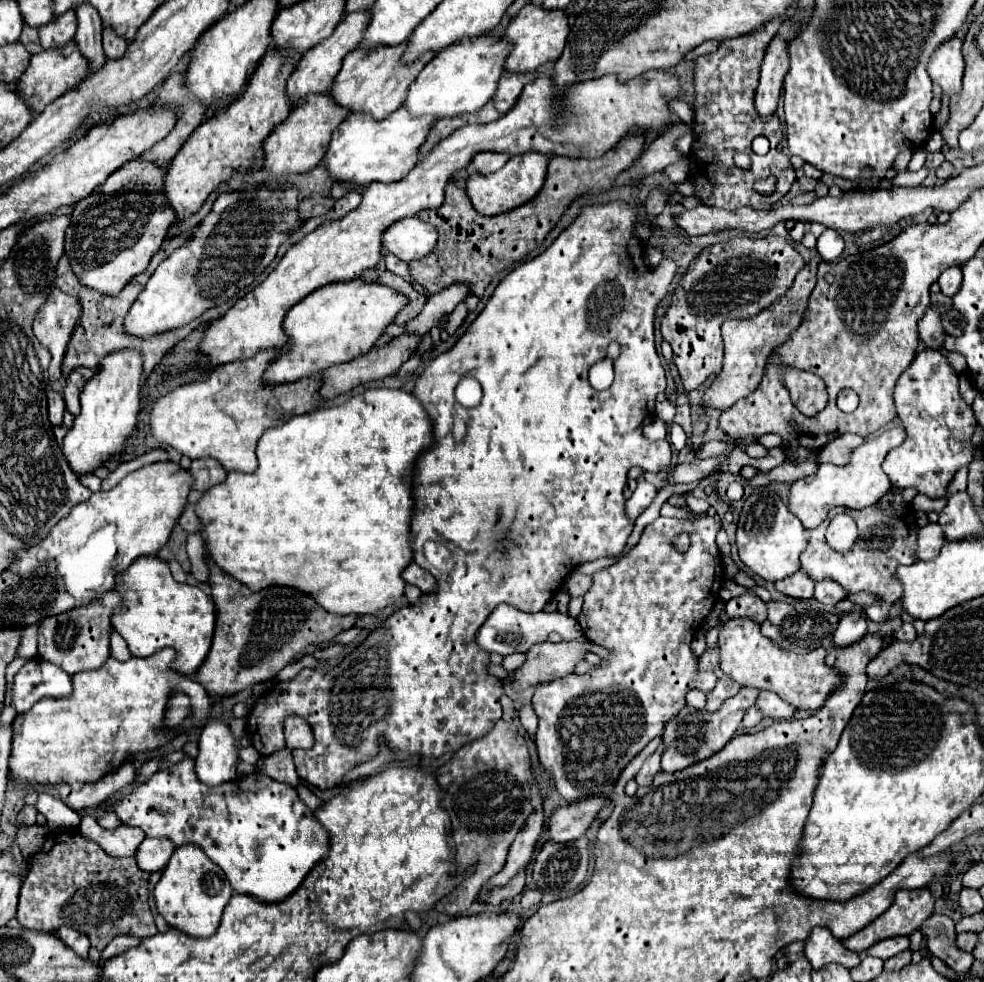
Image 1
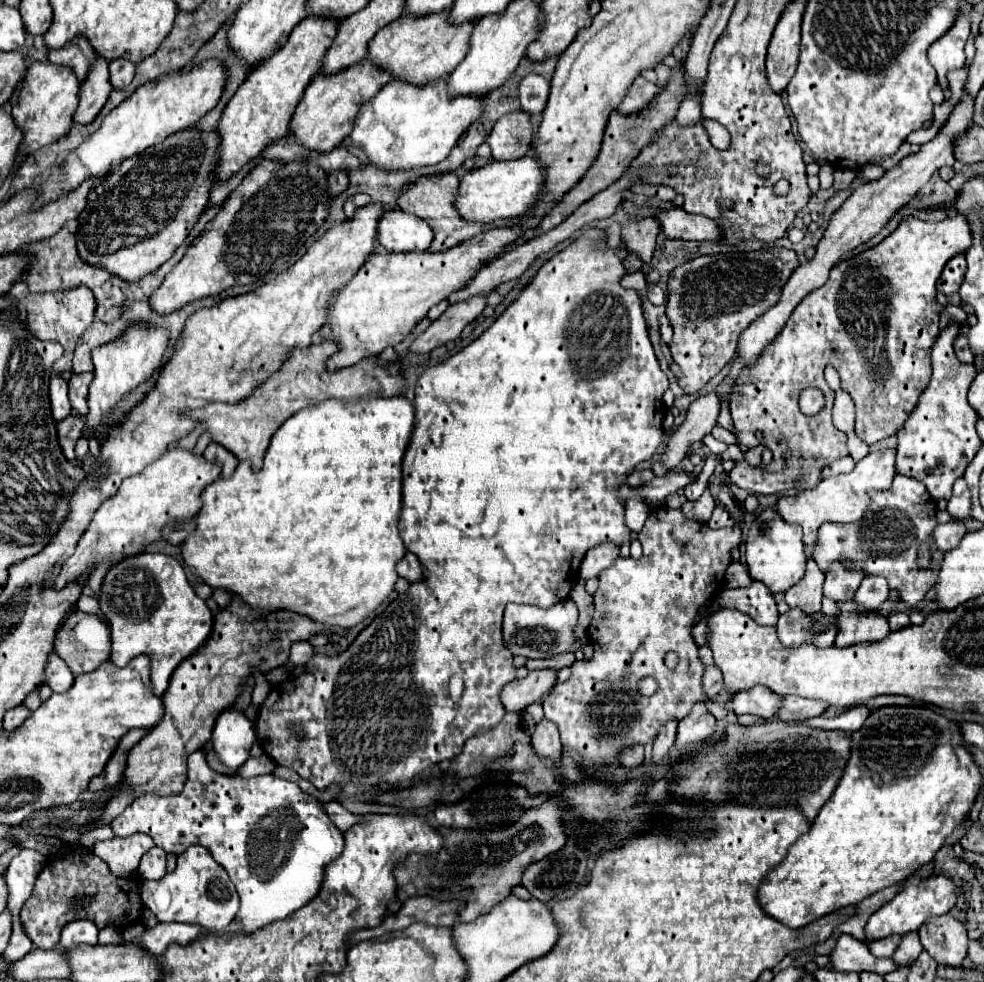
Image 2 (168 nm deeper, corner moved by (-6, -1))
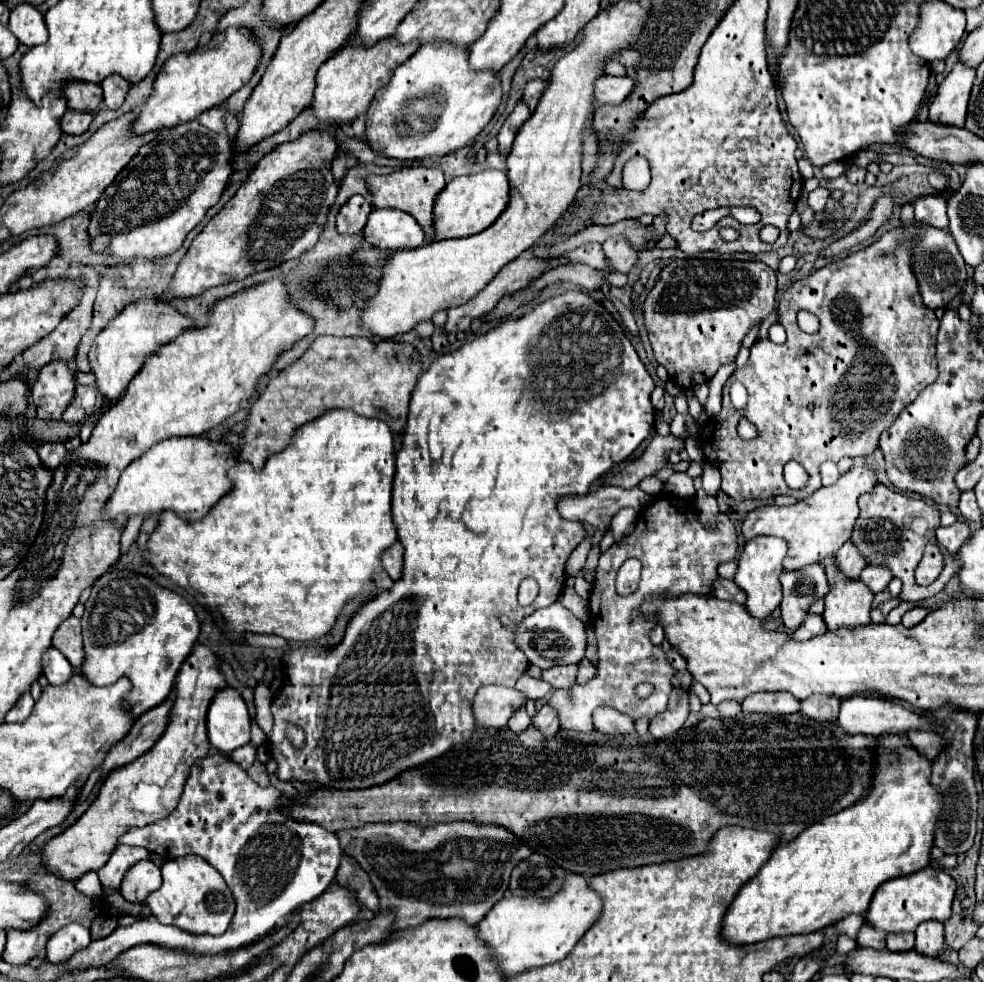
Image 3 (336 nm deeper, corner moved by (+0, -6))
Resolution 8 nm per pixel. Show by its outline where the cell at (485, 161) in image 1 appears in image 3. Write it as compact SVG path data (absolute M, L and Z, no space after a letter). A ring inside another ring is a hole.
M519 101L517 107L513 109L513 113L505 119L501 131L497 133L497 141L499 141L499 149L497 149L497 151L499 151L499 153L503 153L503 155L509 153L509 149L511 149L511 145L513 145L513 139L515 139L515 135L517 135L517 131L519 131L519 127L529 119L529 115L531 115L529 107L527 107L523 101Z

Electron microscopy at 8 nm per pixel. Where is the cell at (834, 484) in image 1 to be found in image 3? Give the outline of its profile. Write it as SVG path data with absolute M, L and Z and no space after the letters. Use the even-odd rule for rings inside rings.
M855 465L839 477L831 487L821 487L811 497L797 501L787 507L765 505L751 511L743 521L743 537L753 539L757 535L775 535L789 543L789 553L785 557L785 569L801 569L813 563L821 563L825 557L833 555L845 541L849 541L853 525L859 517L857 499L863 493L873 491L877 485L877 473L865 465Z

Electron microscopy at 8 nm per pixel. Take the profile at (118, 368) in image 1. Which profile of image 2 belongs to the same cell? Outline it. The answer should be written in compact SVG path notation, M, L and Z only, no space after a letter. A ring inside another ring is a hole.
M145 324L131 326L125 330L117 340L95 346L91 350L91 360L95 364L95 378L89 386L89 414L85 420L87 428L97 428L103 424L107 412L133 388L137 388L141 382L153 376L155 370L161 368L167 352L169 342L169 330L165 328L149 328Z

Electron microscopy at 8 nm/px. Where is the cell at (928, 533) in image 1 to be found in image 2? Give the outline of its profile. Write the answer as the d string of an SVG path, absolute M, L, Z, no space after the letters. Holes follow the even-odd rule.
M951 520L951 522L939 524L939 526L935 528L933 540L935 540L935 544L939 546L939 550L949 552L949 550L953 550L955 546L959 546L961 538L965 536L965 532L967 532L967 528L965 528L965 524L963 524L961 520Z

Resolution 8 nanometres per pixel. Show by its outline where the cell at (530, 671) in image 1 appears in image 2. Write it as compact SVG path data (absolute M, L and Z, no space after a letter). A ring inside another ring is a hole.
M533 670L527 678L517 678L501 690L501 704L505 712L521 712L529 704L539 702L555 686L555 670Z

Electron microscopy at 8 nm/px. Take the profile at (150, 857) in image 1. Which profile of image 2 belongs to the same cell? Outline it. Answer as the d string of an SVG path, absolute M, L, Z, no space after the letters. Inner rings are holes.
M157 846L151 848L139 864L139 876L145 880L159 880L165 876L165 850L159 850Z

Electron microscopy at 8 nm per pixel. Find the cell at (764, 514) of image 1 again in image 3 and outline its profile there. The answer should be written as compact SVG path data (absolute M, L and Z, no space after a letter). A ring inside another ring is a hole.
M759 535L753 537L751 541L745 543L743 555L739 557L739 569L735 575L735 583L747 593L747 611L757 617L757 619L765 619L769 617L781 603L783 595L781 595L781 583L779 583L779 575L783 573L783 559L787 555L787 543L785 539L779 537L767 537L767 535Z

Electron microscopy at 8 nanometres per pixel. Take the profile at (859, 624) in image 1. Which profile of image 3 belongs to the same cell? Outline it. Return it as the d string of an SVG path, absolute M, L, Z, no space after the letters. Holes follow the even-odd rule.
M867 565L861 573L861 581L877 595L881 591L885 591L885 587L889 585L889 581L893 579L891 571L887 571L887 567L875 567L875 565Z

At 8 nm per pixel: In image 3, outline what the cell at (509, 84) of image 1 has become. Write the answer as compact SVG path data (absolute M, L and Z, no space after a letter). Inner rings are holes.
M531 79L531 81L525 85L523 101L527 103L527 107L529 107L531 111L535 111L537 101L539 101L539 97L541 97L543 89L545 89L545 81L543 81L543 79Z

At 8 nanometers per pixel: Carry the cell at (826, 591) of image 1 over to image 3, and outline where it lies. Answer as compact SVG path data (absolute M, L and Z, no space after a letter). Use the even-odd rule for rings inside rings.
M847 541L837 553L835 553L835 565L837 569L849 577L849 579L859 579L861 571L867 567L867 561L859 555L859 551L853 547L851 541Z

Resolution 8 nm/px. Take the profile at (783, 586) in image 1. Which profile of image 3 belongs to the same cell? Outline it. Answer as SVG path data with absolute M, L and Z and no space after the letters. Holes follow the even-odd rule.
M807 565L797 571L783 571L779 581L783 585L781 617L787 629L795 629L807 617L813 601L827 593L827 577L821 565Z

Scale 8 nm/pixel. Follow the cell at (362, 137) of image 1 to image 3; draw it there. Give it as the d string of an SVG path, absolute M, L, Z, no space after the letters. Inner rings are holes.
M445 43L423 45L413 53L403 65L399 65L391 77L391 81L377 91L369 111L367 111L367 127L365 141L371 151L391 157L391 159L425 159L425 157L443 157L453 153L473 141L485 125L491 121L493 113L501 103L501 83L499 75L493 71L471 71L467 65L467 49L451 47Z

